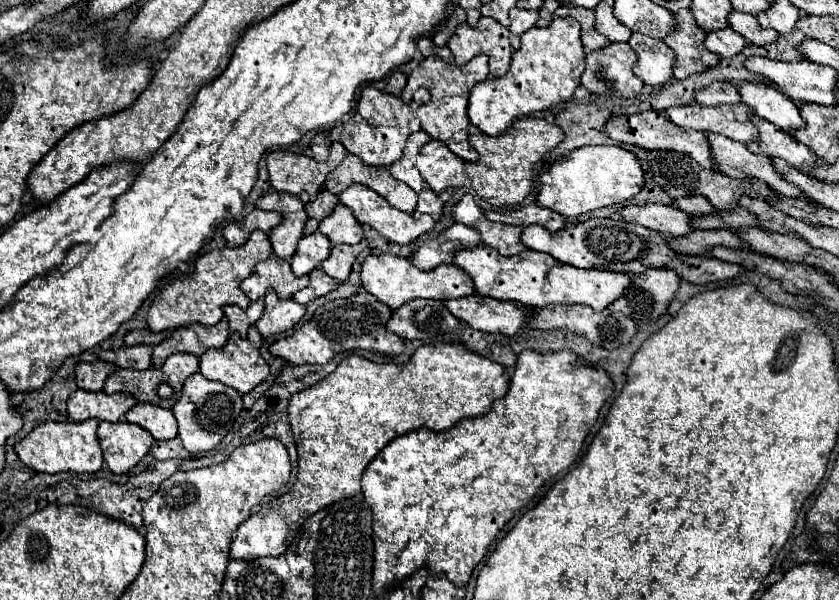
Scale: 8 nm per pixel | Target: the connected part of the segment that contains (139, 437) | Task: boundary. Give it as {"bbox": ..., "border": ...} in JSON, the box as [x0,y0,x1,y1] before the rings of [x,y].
{"bbox":[99,422,153,474],"border":[[[99,422],[99,444],[111,472],[125,474],[149,454],[153,438],[131,422]]]}

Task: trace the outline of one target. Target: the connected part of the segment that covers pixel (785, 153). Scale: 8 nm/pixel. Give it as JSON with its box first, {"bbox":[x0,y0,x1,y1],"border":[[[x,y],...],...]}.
{"bbox":[747,116,819,170],"border":[[[751,116],[751,122],[757,126],[761,142],[755,144],[747,144],[747,148],[755,154],[763,154],[769,158],[783,158],[787,164],[791,164],[797,170],[803,170],[805,164],[817,166],[819,156],[815,156],[815,152],[811,152],[805,144],[799,144],[789,132],[783,132],[779,128],[775,128],[771,122],[759,118],[759,116]]]}

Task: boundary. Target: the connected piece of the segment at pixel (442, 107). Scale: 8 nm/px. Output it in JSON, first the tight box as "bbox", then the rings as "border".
{"bbox":[401,54,489,162],"border":[[[479,54],[473,60],[469,60],[463,66],[457,64],[447,64],[443,62],[439,56],[429,56],[425,58],[407,78],[407,86],[403,88],[401,98],[405,102],[411,102],[413,92],[417,88],[427,88],[431,92],[431,102],[427,102],[425,106],[419,106],[417,116],[421,120],[421,128],[433,138],[433,140],[441,140],[443,144],[447,144],[447,148],[451,148],[451,152],[455,152],[459,158],[463,158],[465,162],[475,162],[479,156],[475,152],[475,148],[469,144],[469,116],[467,116],[467,100],[469,100],[469,92],[475,84],[487,80],[489,76],[489,66],[487,66],[487,56]]]}

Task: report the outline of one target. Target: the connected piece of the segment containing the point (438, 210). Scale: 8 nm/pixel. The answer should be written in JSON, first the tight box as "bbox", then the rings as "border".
{"bbox":[415,186,443,220],"border":[[[425,186],[421,190],[421,194],[419,194],[419,202],[417,202],[417,210],[415,212],[431,214],[433,220],[441,220],[441,216],[443,216],[443,200],[429,186]]]}

